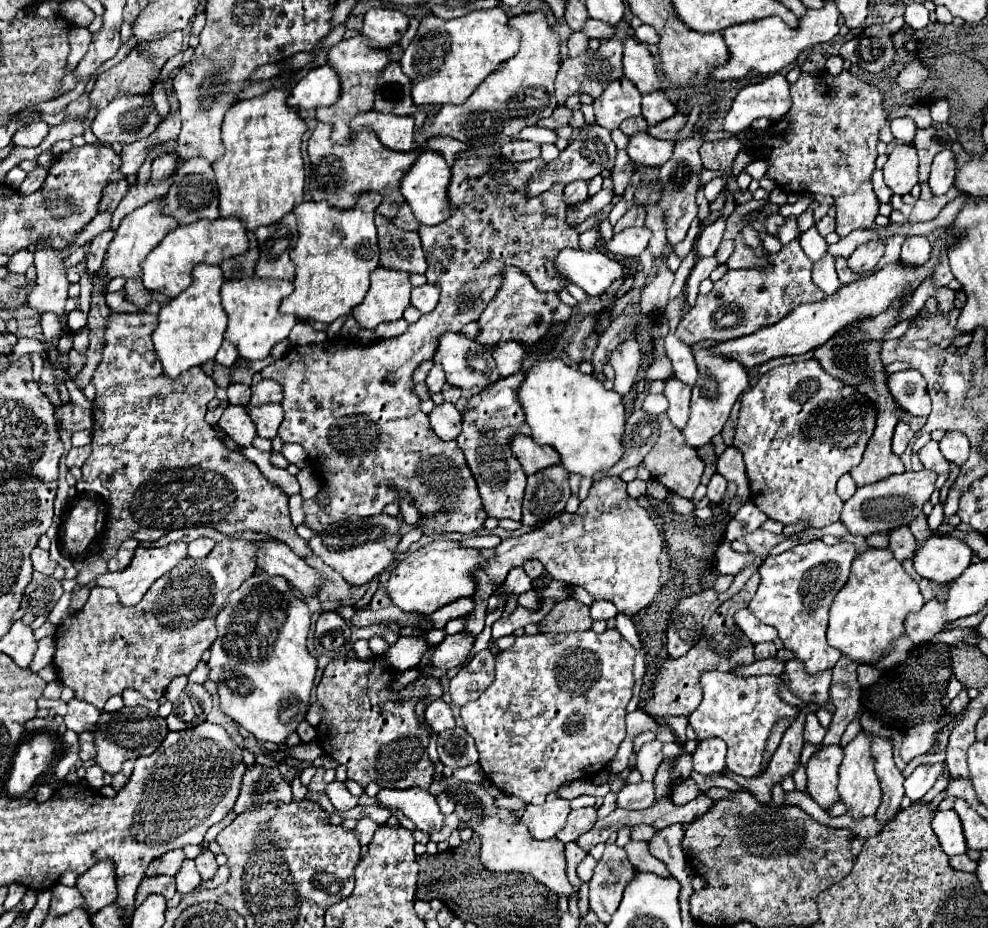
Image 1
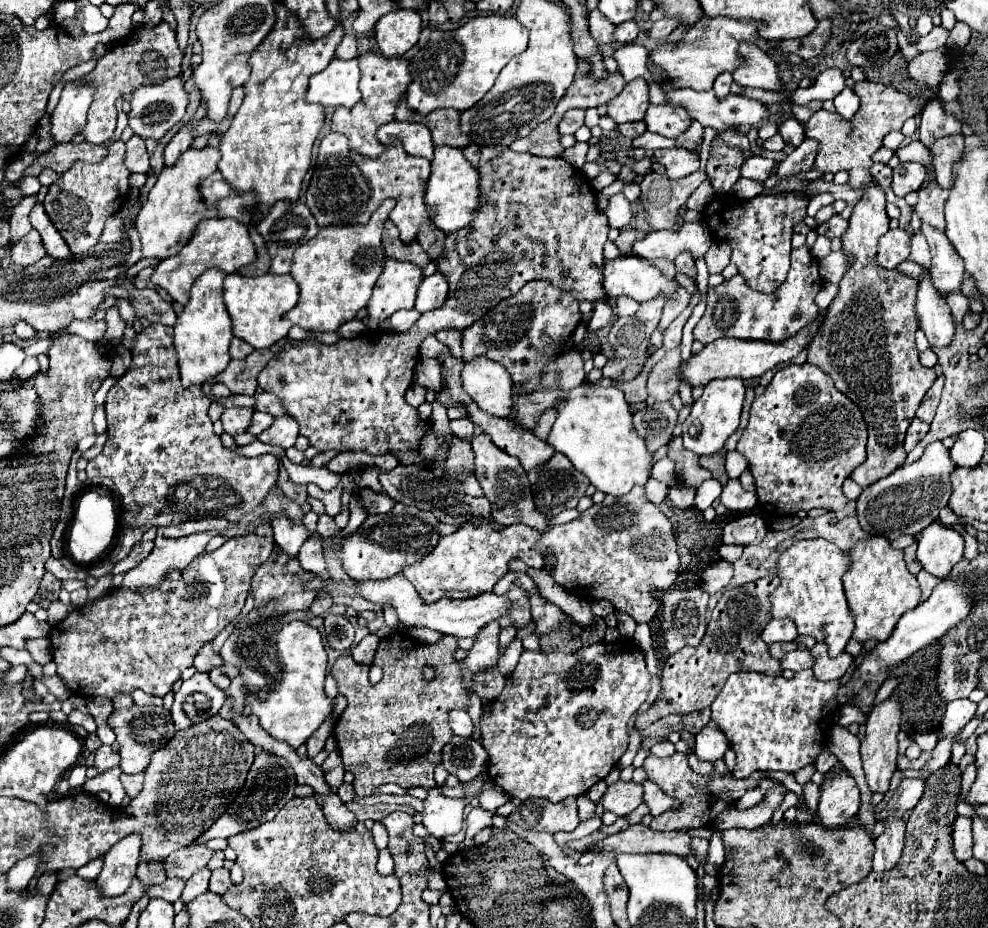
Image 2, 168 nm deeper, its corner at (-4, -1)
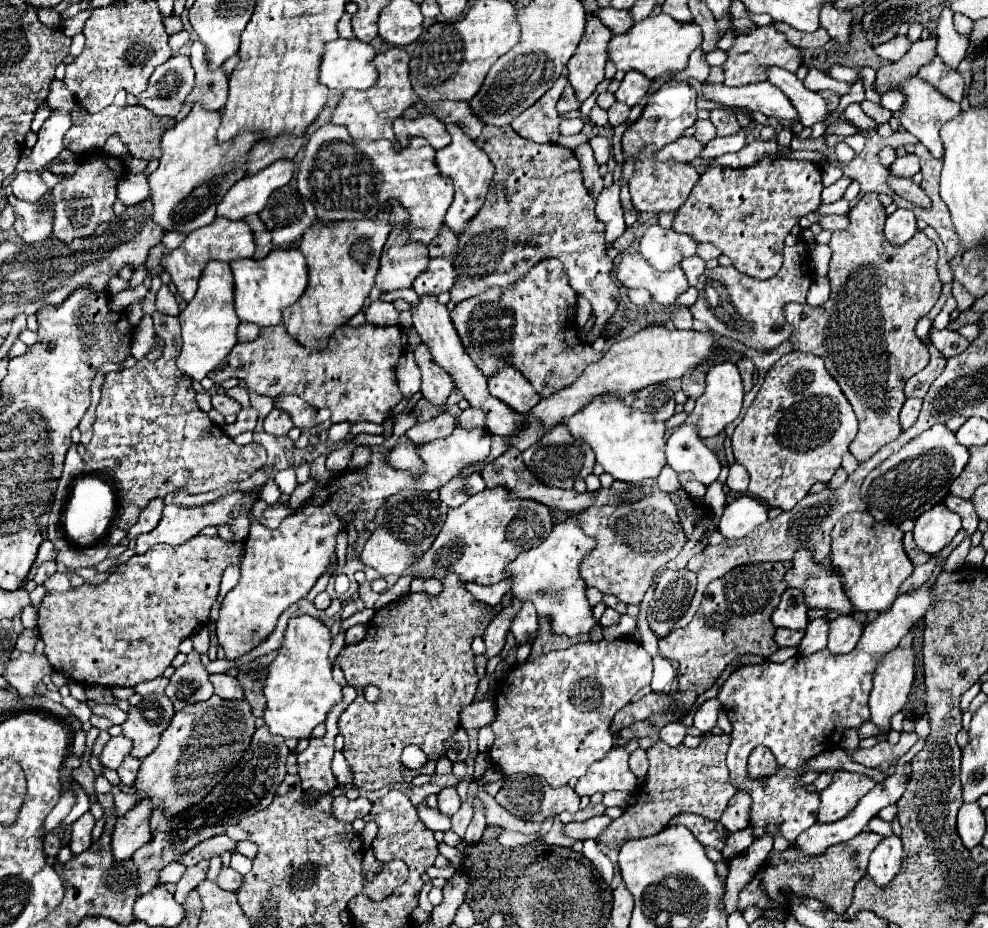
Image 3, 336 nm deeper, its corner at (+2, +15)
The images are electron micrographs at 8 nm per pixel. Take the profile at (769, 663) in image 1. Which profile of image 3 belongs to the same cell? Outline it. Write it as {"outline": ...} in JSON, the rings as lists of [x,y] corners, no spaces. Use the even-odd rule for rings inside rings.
{"outline":[[[815,618],[807,624],[805,628],[805,636],[803,640],[799,642],[797,646],[797,652],[801,656],[807,656],[807,654],[813,654],[813,652],[819,652],[827,646],[827,620],[825,618]]]}

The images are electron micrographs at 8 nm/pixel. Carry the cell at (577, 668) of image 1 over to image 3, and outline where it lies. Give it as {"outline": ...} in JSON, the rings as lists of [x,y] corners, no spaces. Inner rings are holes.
{"outline":[[[617,638],[617,640],[599,640],[599,642],[581,642],[581,644],[573,644],[571,648],[565,648],[565,650],[555,650],[555,652],[549,652],[549,654],[543,654],[535,660],[525,660],[523,664],[517,664],[513,668],[509,668],[505,672],[503,678],[499,678],[495,682],[495,688],[493,688],[493,696],[495,696],[495,706],[497,706],[497,716],[491,724],[493,732],[495,732],[495,742],[493,742],[493,748],[489,750],[489,756],[491,756],[491,764],[495,768],[499,768],[505,776],[511,776],[511,774],[535,774],[535,776],[541,776],[547,780],[547,784],[551,784],[553,788],[559,788],[559,786],[565,786],[571,778],[581,778],[591,764],[595,764],[595,760],[601,760],[603,754],[607,754],[611,748],[613,748],[613,736],[611,736],[611,722],[613,722],[613,716],[625,706],[631,702],[631,698],[645,686],[649,686],[651,682],[651,674],[653,674],[653,664],[651,664],[651,656],[645,652],[645,648],[631,640],[631,638]]]}

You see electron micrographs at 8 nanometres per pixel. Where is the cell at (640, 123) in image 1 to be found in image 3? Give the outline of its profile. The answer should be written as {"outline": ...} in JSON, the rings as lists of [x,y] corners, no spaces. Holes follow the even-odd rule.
{"outline":[[[615,102],[615,104],[609,108],[609,124],[611,124],[611,126],[625,124],[625,122],[629,120],[629,112],[631,112],[631,108],[629,108],[627,104]]]}

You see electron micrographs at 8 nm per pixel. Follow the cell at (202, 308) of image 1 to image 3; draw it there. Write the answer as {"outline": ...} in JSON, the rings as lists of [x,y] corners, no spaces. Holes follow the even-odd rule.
{"outline":[[[209,262],[199,278],[199,288],[195,298],[185,306],[185,310],[179,314],[181,320],[181,336],[183,336],[183,348],[177,358],[177,368],[193,378],[201,380],[211,370],[219,368],[223,358],[231,352],[231,348],[237,344],[235,330],[239,324],[239,318],[233,310],[233,276],[231,268],[225,262]]]}

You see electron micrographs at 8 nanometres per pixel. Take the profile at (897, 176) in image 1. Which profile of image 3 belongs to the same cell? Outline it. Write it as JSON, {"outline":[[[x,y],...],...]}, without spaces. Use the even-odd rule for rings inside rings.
{"outline":[[[905,154],[905,156],[897,158],[897,160],[891,164],[889,172],[891,172],[893,176],[911,178],[913,174],[917,174],[917,172],[919,172],[919,158],[917,158],[915,154]]]}

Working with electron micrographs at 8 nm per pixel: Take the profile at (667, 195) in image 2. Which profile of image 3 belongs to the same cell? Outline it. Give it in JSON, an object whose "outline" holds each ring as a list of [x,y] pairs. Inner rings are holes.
{"outline":[[[741,130],[735,136],[725,136],[725,138],[715,138],[703,146],[703,152],[699,158],[715,158],[727,152],[739,152],[745,146],[745,132]]]}

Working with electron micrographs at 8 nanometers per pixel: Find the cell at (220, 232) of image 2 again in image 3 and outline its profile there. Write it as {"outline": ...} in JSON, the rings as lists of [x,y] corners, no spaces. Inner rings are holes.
{"outline":[[[215,218],[211,224],[187,234],[187,238],[179,244],[179,248],[175,248],[167,256],[163,256],[161,264],[171,274],[171,280],[177,286],[177,292],[181,294],[181,298],[185,302],[189,302],[195,296],[197,280],[201,276],[201,270],[205,268],[205,264],[209,260],[231,262],[231,260],[237,260],[237,258],[251,258],[253,252],[255,252],[255,244],[253,244],[251,228],[247,228],[247,222],[243,222],[243,220],[233,222],[233,220],[227,220],[227,218]]]}

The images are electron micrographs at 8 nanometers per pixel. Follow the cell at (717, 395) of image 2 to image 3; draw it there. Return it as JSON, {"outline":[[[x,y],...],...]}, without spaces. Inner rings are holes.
{"outline":[[[721,362],[709,368],[705,380],[705,392],[695,400],[695,410],[687,416],[685,422],[697,428],[699,438],[717,436],[729,422],[733,422],[739,416],[741,404],[743,404],[743,384],[741,384],[739,370],[733,362]]]}

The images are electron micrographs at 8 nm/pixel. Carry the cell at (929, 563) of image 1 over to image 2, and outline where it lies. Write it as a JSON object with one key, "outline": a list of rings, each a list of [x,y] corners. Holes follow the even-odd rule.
{"outline":[[[933,522],[919,534],[917,560],[923,570],[947,578],[953,566],[963,558],[963,536],[939,522]]]}

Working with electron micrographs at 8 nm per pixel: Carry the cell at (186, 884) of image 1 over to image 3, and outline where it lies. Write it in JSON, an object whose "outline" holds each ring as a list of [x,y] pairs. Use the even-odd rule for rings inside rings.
{"outline":[[[203,860],[203,862],[199,862],[199,864],[195,864],[195,866],[191,866],[191,868],[185,870],[183,878],[177,882],[177,890],[175,890],[175,900],[177,900],[177,902],[183,902],[183,900],[187,898],[187,894],[189,894],[201,880],[205,880],[207,868],[209,868],[209,862]]]}

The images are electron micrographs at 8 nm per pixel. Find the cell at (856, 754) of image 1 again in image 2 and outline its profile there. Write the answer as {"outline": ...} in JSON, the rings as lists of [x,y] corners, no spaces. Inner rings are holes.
{"outline":[[[893,694],[881,704],[873,706],[867,718],[867,736],[861,744],[861,760],[863,760],[863,770],[867,776],[867,784],[871,792],[881,792],[885,794],[889,790],[889,780],[893,772],[897,770],[895,758],[897,758],[897,732],[901,726],[901,704],[899,698]]]}

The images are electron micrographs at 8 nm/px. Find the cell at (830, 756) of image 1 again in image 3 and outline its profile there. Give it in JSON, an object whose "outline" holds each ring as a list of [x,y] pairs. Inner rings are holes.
{"outline":[[[837,770],[833,772],[831,784],[819,794],[821,796],[821,808],[817,814],[819,822],[835,822],[845,818],[861,796],[865,796],[875,786],[875,780],[871,780],[865,774]]]}

